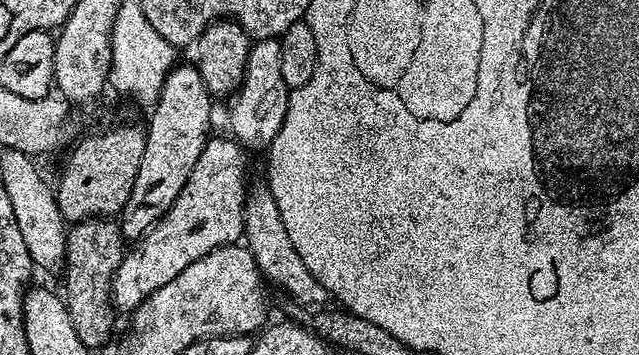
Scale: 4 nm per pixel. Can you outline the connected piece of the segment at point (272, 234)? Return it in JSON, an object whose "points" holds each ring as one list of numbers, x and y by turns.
{"points":[[262,184,249,191,244,212,244,245,252,252,263,279,269,285,271,282,279,286,291,298,291,303,307,308,322,308,331,301,324,284,320,284,320,280,308,272,308,264,304,264,304,260,300,260,300,252,292,248,288,228,284,228,284,220,280,220,280,208,276,208,269,185]]}

